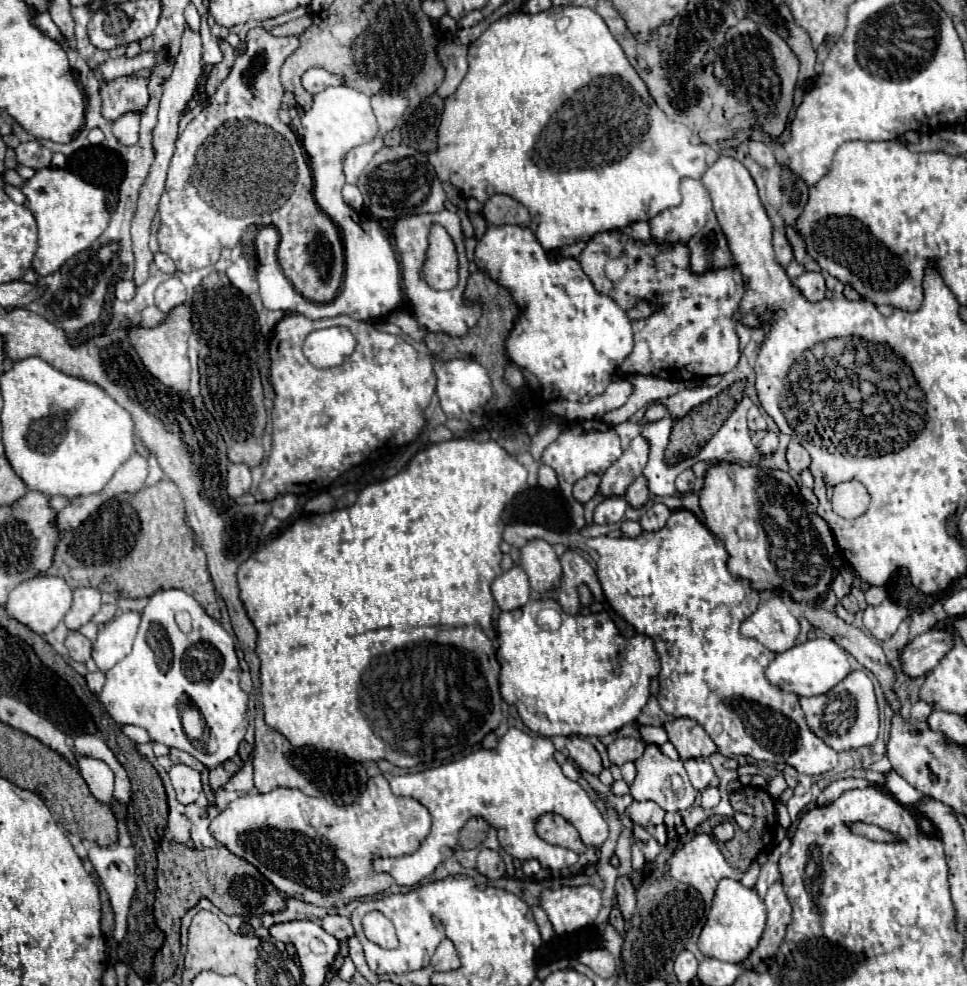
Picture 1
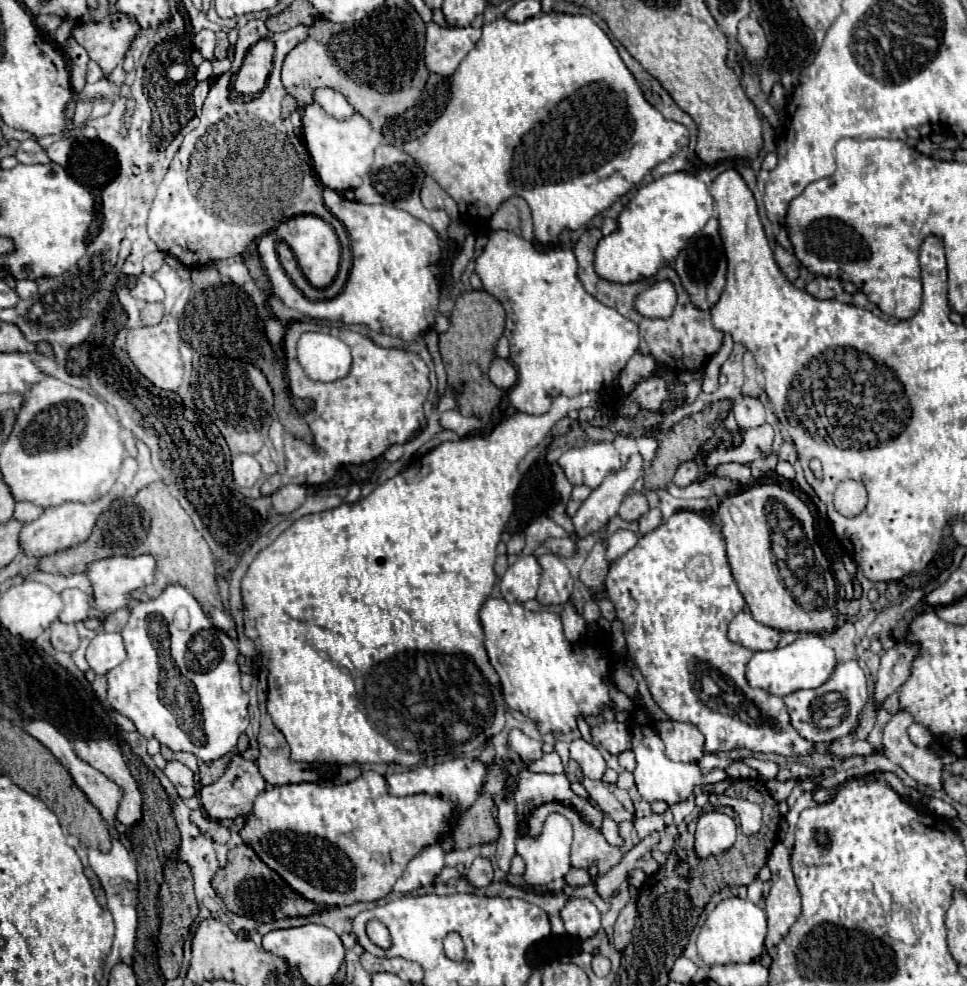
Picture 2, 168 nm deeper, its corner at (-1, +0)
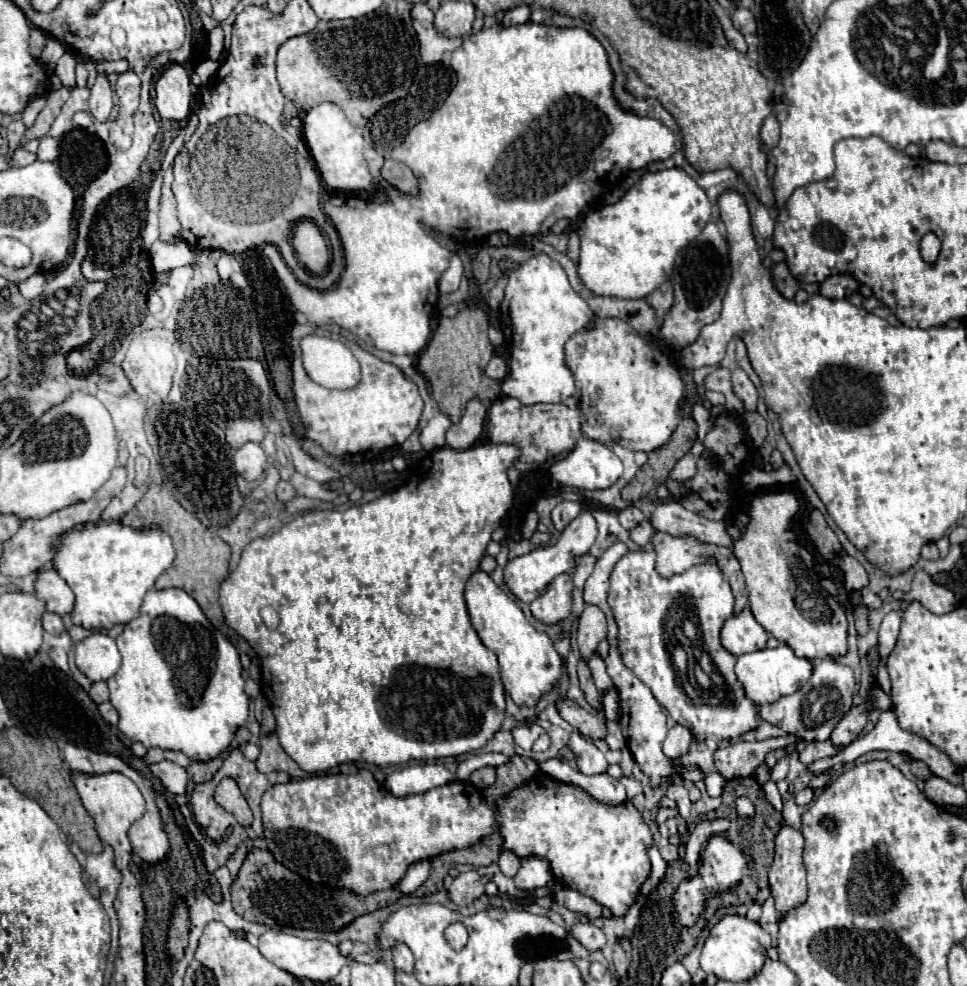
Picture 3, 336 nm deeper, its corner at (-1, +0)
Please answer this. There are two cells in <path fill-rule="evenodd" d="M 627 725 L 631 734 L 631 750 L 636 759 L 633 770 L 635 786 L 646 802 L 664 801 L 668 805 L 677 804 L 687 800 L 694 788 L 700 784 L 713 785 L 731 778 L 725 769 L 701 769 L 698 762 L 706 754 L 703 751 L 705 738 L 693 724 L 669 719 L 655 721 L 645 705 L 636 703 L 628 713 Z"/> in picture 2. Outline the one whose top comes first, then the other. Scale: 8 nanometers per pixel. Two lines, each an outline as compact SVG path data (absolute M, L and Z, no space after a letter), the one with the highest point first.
M636 703L633 710L628 713L627 725L631 734L631 750L636 759L636 766L633 770L635 786L640 797L646 802L664 801L668 805L677 804L687 800L694 788L700 784L713 785L731 778L725 769L714 768L710 771L703 771L697 761L675 762L668 758L664 741L660 739L655 726L655 719L645 705Z
M674 720L655 721L668 758L675 762L699 762L704 753L704 736L693 724Z

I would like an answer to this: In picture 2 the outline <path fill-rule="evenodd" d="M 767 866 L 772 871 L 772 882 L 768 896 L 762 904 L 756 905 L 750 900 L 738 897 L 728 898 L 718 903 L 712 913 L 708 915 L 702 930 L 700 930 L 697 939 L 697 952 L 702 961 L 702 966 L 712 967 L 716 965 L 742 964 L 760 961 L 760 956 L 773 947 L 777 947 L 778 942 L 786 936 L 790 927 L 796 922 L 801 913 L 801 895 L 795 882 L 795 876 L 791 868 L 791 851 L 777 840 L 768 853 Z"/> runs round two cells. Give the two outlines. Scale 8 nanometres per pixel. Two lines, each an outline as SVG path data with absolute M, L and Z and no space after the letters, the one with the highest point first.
M777 840L768 853L767 866L772 871L772 882L768 896L764 899L763 906L767 914L767 936L765 940L765 949L777 947L778 942L786 936L790 927L796 922L801 913L801 895L795 882L795 876L791 868L791 851Z
M738 897L728 898L718 903L712 913L708 915L697 939L697 952L702 961L702 966L712 967L716 965L742 964L760 961L764 954L765 940L767 936L767 914L762 904L756 905L750 900Z

